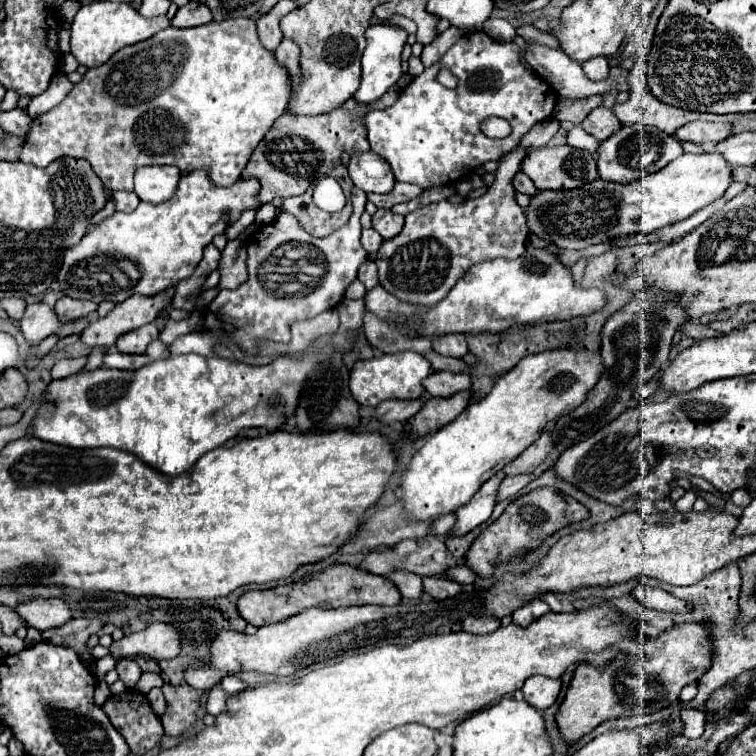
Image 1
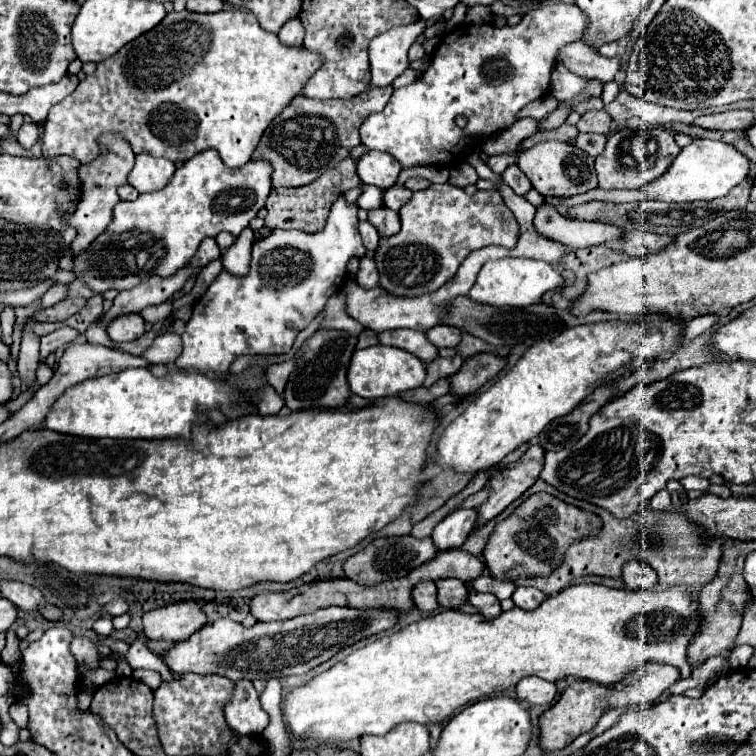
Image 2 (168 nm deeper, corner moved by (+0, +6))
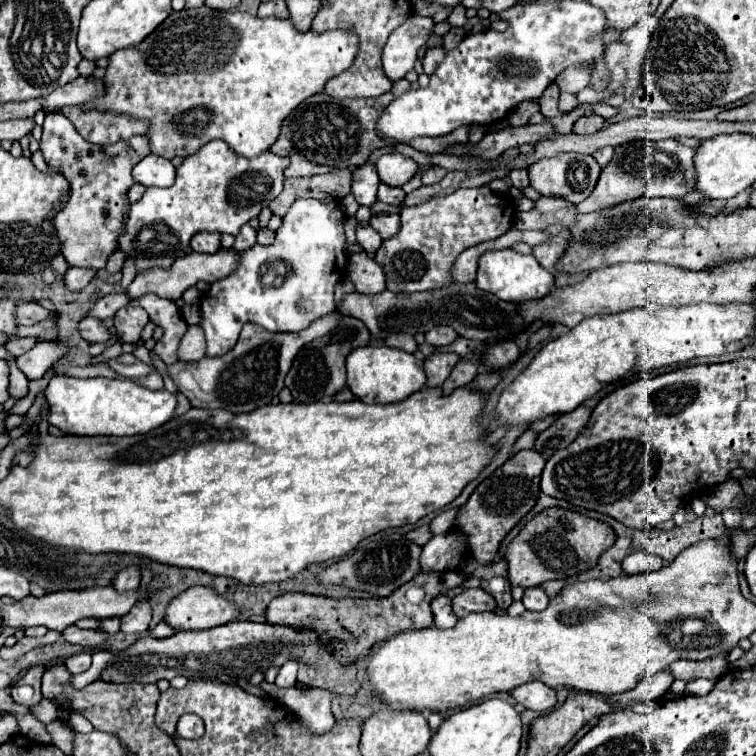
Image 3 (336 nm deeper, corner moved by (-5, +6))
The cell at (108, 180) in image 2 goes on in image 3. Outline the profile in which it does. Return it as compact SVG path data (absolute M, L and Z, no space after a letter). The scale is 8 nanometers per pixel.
M60 112L46 114L42 128L44 128L44 132L42 132L42 140L40 140L40 152L42 152L48 168L56 168L62 176L66 176L66 180L72 186L72 196L70 196L68 204L54 216L54 228L56 228L56 236L60 236L62 254L70 266L100 270L106 266L110 254L116 250L116 240L118 240L120 232L124 232L124 224L126 224L128 208L130 208L128 190L134 184L132 168L144 156L150 154L148 138L146 136L132 136L130 140L120 140L116 144L96 146L96 144L86 142L76 132L76 128L70 124L70 120L64 118Z

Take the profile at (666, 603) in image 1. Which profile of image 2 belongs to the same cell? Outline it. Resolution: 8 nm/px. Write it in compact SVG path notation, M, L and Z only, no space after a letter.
M631 560L623 566L623 582L627 588L633 590L647 590L657 586L657 574L649 564L639 560Z

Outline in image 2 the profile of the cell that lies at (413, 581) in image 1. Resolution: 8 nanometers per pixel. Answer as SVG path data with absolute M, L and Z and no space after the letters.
M423 580L419 582L415 588L413 588L413 602L421 608L421 610L435 610L437 608L437 588L433 582L429 580Z

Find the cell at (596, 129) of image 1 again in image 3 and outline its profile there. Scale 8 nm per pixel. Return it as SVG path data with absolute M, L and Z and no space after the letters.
M596 114L594 116L582 116L576 120L572 132L574 134L594 134L600 128L604 128L604 124L606 124L606 120L602 116L596 116Z

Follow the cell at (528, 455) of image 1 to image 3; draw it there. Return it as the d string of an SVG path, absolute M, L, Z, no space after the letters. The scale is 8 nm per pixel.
M520 450L502 468L478 484L456 514L456 528L468 536L468 550L480 564L492 564L506 534L534 508L540 496L540 474L546 460L536 450Z

